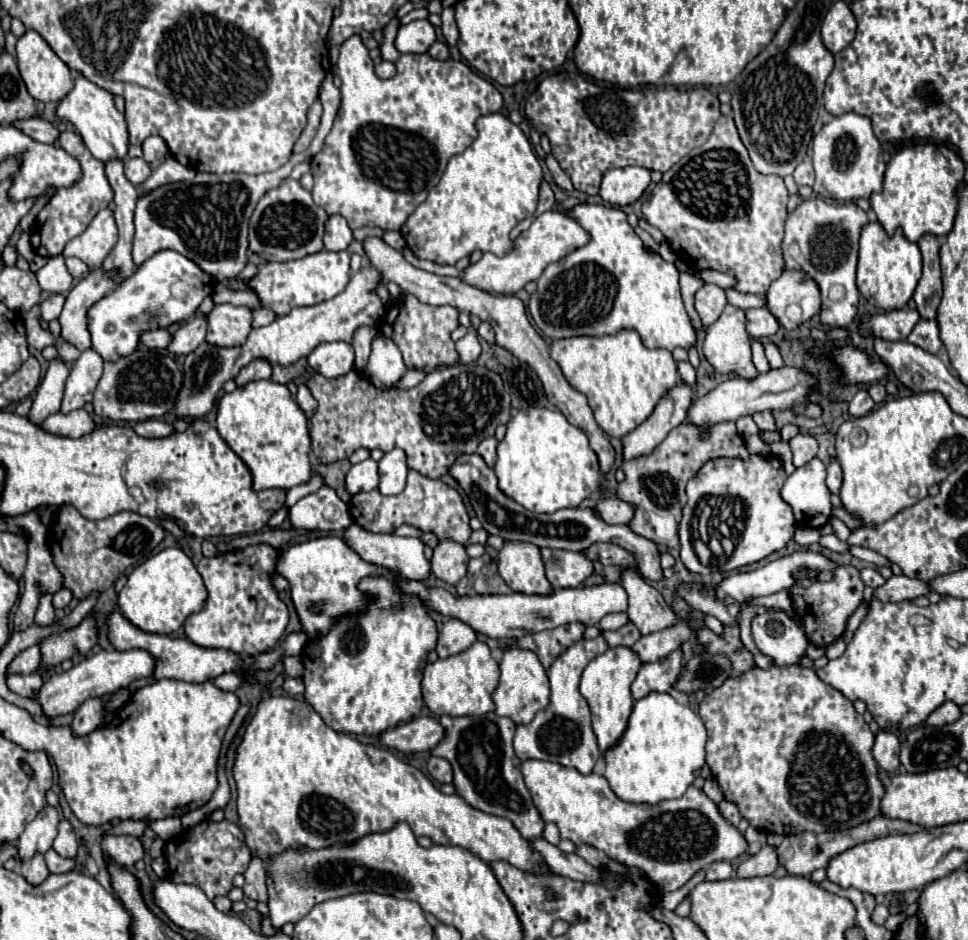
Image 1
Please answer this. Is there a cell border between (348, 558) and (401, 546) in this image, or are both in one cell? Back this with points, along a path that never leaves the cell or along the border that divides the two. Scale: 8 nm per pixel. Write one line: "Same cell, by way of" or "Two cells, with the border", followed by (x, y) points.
Two cells, with the border (343, 538), (364, 561), (378, 565), (379, 568), (388, 569), (390, 575)

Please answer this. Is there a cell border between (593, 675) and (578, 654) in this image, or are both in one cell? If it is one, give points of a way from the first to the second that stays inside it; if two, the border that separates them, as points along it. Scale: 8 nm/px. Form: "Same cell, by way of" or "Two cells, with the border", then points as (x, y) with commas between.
Two cells, with the border (602, 751), (598, 747), (597, 737), (592, 727), (590, 706), (586, 699), (582, 697), (579, 686), (586, 665), (594, 657), (607, 651), (609, 647)

